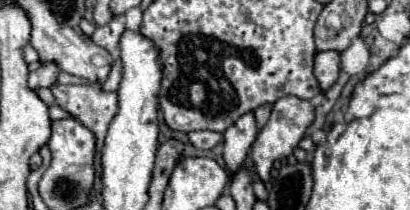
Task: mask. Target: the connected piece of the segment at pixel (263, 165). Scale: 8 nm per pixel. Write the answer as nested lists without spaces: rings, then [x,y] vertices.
[[[285,96],[285,98],[279,98],[275,102],[269,122],[259,130],[259,136],[251,146],[253,148],[251,158],[253,158],[253,164],[255,164],[255,172],[263,182],[269,182],[273,164],[277,160],[283,160],[283,158],[293,154],[295,146],[303,138],[303,134],[309,128],[309,124],[313,122],[313,118],[315,118],[315,108],[309,100],[301,100],[301,98],[295,98],[295,96]]]

